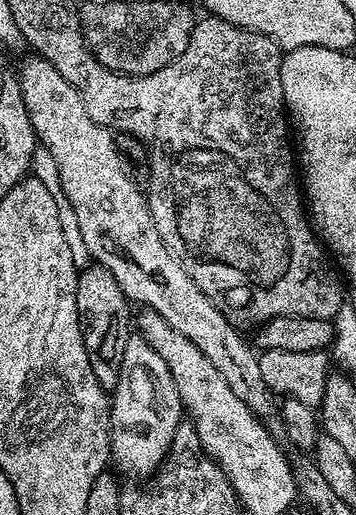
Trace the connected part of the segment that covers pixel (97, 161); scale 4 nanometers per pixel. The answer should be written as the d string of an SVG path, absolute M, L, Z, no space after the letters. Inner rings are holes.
M30 56L22 67L17 67L16 73L34 137L49 152L52 160L56 160L56 168L60 171L62 198L69 202L74 213L81 249L86 254L90 253L97 265L116 276L116 284L120 284L127 300L134 304L139 302L139 307L155 310L160 316L164 316L164 320L168 320L168 324L172 324L172 328L176 328L176 332L180 332L180 336L188 336L188 340L192 340L192 344L196 344L196 348L200 348L200 352L204 352L204 356L212 360L216 372L224 376L228 388L232 388L232 392L236 392L236 396L240 396L240 400L248 404L250 411L264 424L264 428L268 428L271 436L279 440L285 439L286 429L276 395L264 384L264 375L260 373L259 351L247 339L246 343L238 335L237 328L233 326L235 323L215 306L212 299L200 292L177 256L166 247L150 215L147 195L138 191L139 183L130 176L128 166L117 150L115 135L105 126L96 124L92 116L88 116L84 100L80 100L80 92L76 92L76 88L72 88L72 84L68 84L68 80L64 80L64 76L60 76L60 72L56 72L56 68L48 64L48 60Z

